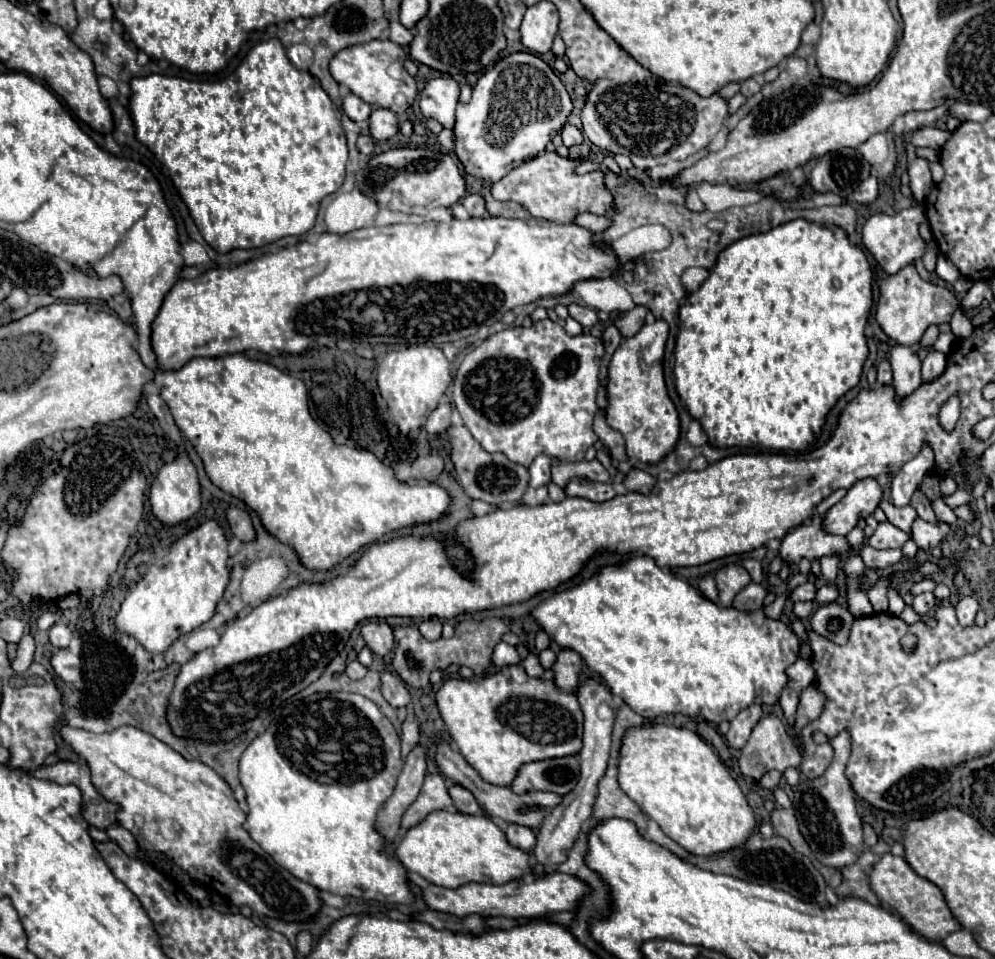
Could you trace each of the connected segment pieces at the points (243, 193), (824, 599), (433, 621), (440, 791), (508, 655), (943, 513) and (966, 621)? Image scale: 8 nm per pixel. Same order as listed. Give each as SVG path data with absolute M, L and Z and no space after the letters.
M277 38L257 44L247 54L247 58L241 62L241 66L229 78L225 78L223 82L193 82L193 80L161 76L161 74L153 74L153 76L147 76L147 78L133 78L131 80L129 112L131 112L131 120L135 124L137 140L141 144L145 144L159 158L159 162L169 170L169 176L171 176L181 200L187 204L189 214L195 220L201 236L205 238L205 242L213 250L217 250L221 254L237 250L237 248L247 248L247 250L249 248L259 248L259 246L277 242L279 238L285 238L285 236L301 236L301 234L305 234L315 224L321 200L325 196L337 192L339 186L345 180L347 141L345 132L341 128L340 113L335 112L333 104L331 104L331 98L321 88L319 80L315 76L311 76L309 72L297 70L291 64L291 60L285 54L283 44Z
M827 584L827 586L821 586L821 588L817 590L815 602L817 602L817 604L831 604L835 598L837 598L837 588L835 588L833 584Z
M427 618L419 624L419 631L427 640L439 640L442 634L443 622L439 618Z
M427 774L417 800L405 810L405 814L401 818L401 826L411 828L411 826L419 824L427 814L431 814L435 810L451 808L451 804L453 802L449 800L449 792L445 788L443 776L441 774Z
M499 642L495 652L493 652L493 664L503 668L503 666L511 666L511 664L519 664L521 658L517 654L517 650L505 642Z
M938 498L935 501L933 501L932 508L938 520L941 522L952 524L958 520L953 510L944 503L942 498Z
M961 598L955 606L957 620L961 626L971 626L975 622L975 614L979 610L979 602L975 598Z

